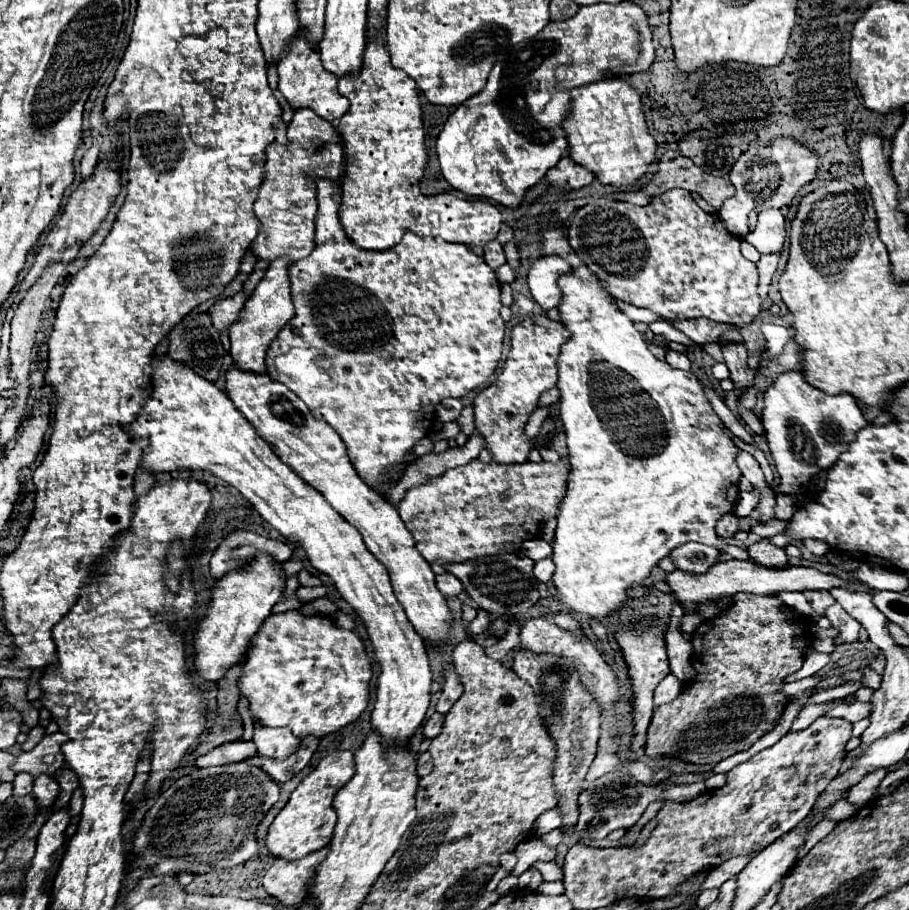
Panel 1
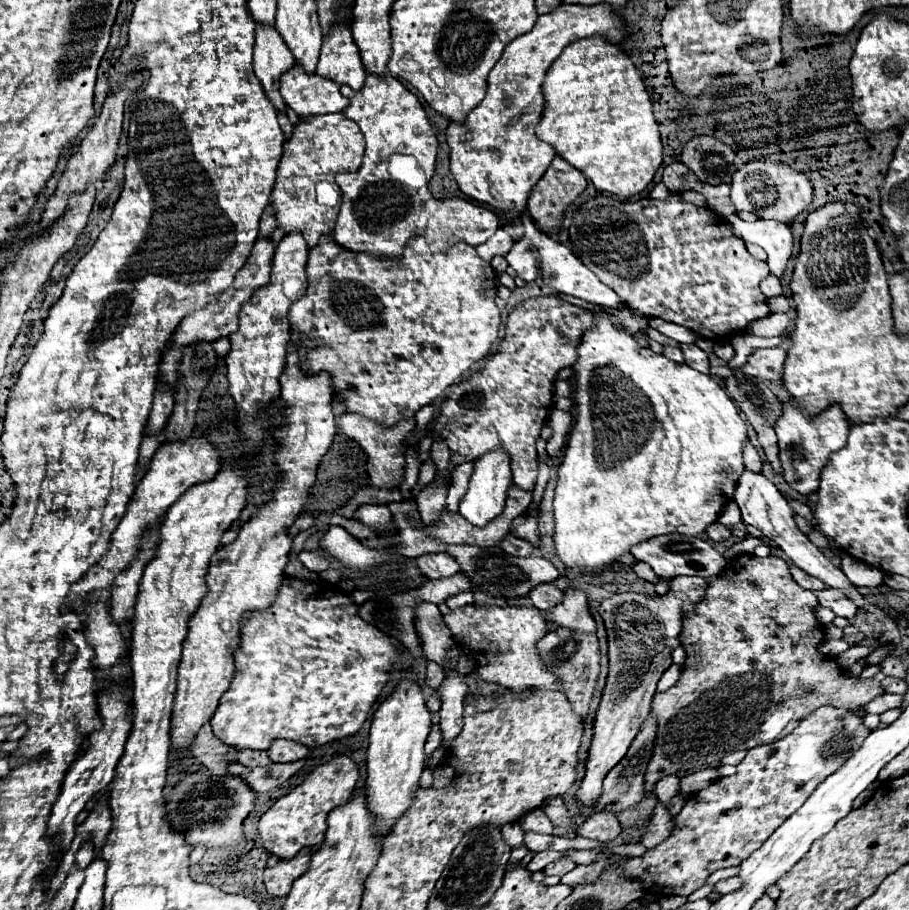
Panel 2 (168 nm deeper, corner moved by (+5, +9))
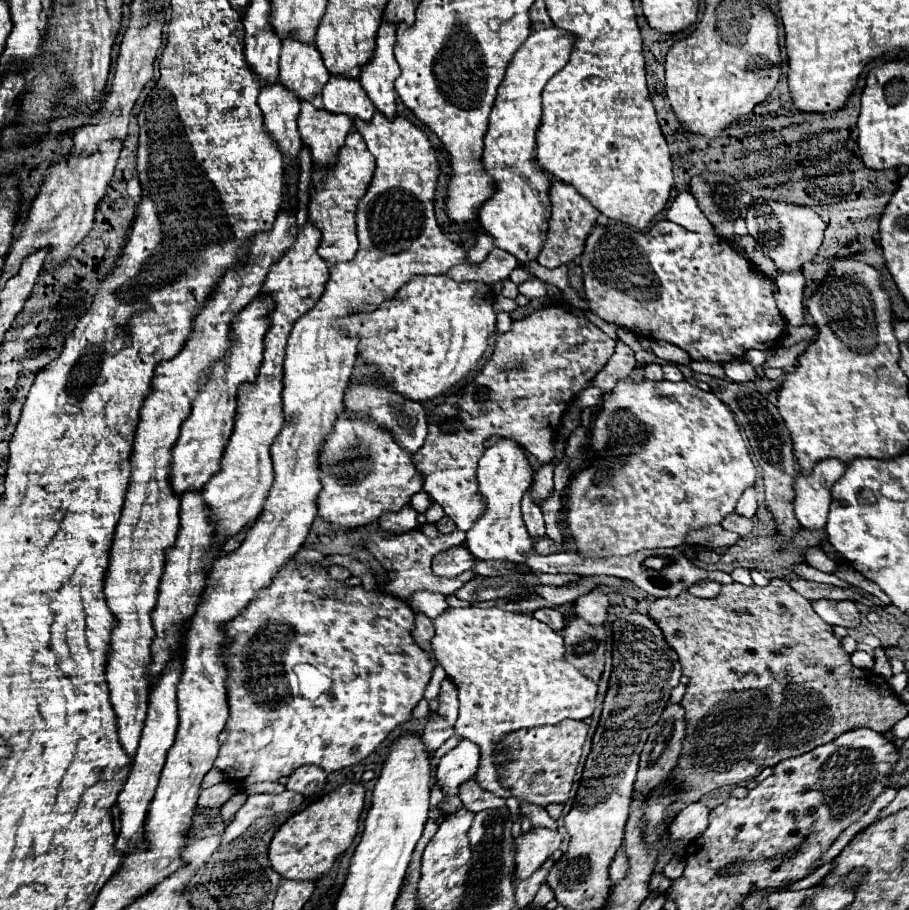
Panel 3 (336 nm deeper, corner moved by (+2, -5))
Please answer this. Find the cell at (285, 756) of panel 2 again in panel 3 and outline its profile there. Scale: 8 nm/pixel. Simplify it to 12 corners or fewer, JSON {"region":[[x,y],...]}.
{"region":[[306,765],[288,777],[286,787],[312,797],[324,791],[320,767]]}

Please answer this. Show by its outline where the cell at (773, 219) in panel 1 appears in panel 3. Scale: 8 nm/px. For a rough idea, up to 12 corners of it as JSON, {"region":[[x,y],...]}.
{"region":[[804,275],[774,279],[776,303],[788,327],[804,323]]}

